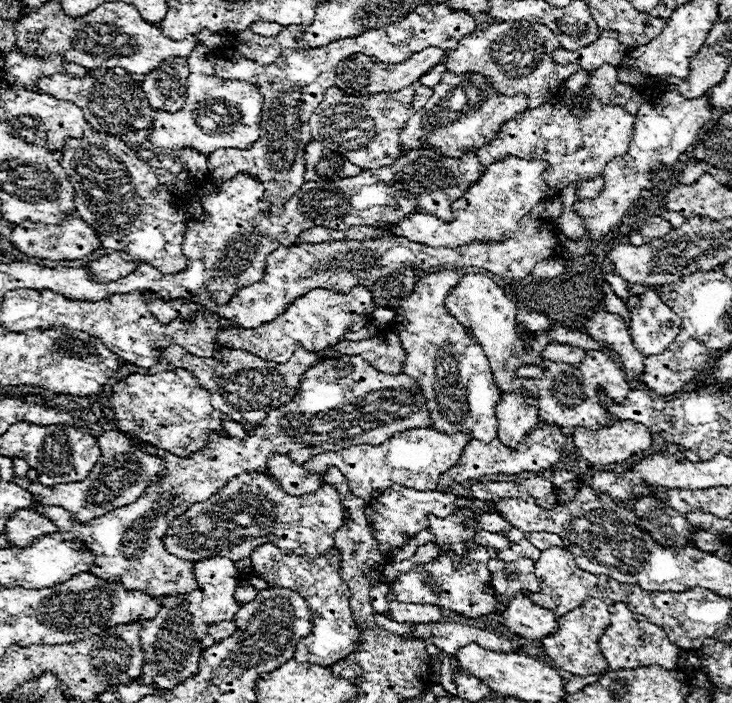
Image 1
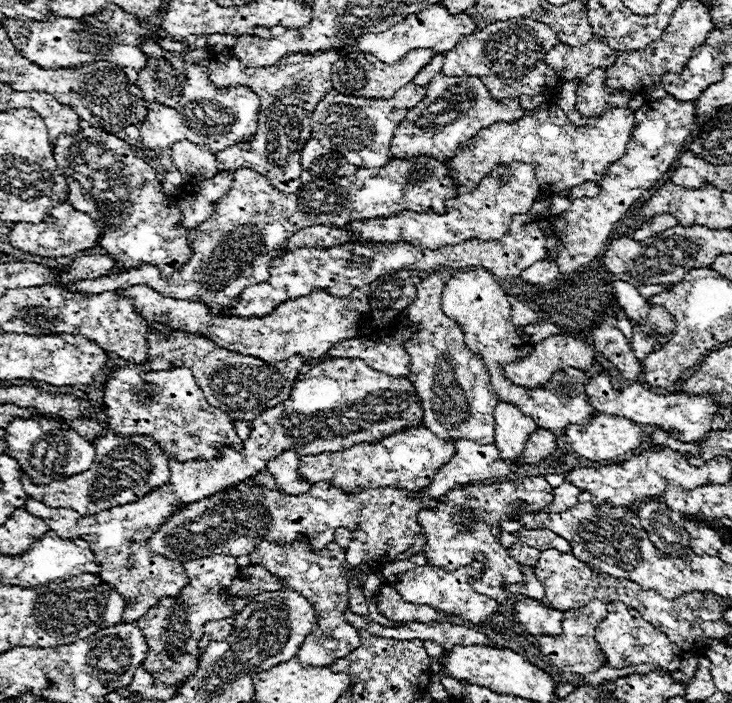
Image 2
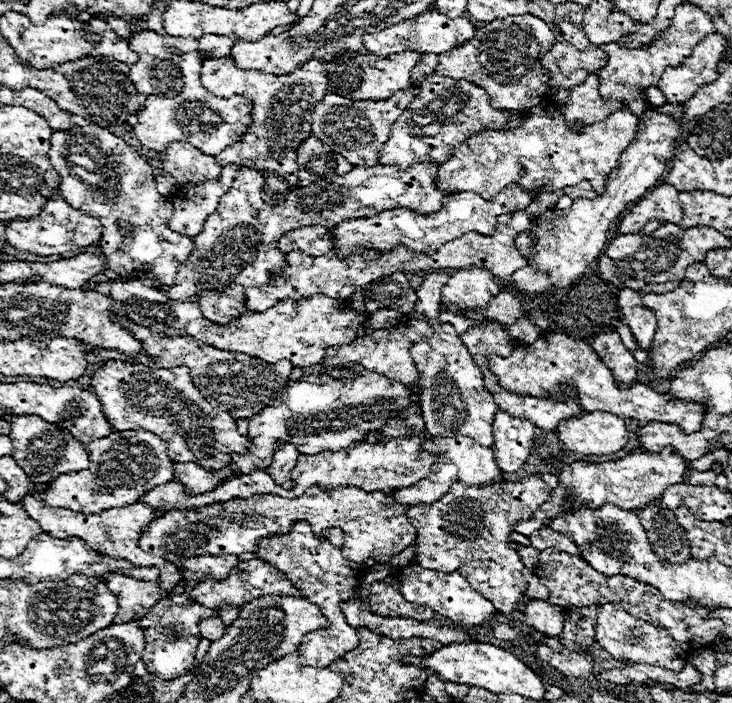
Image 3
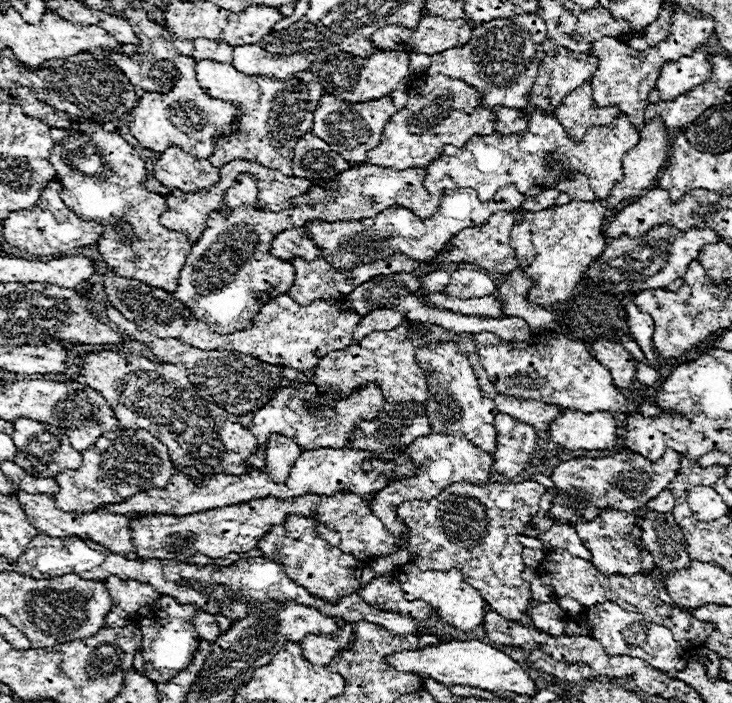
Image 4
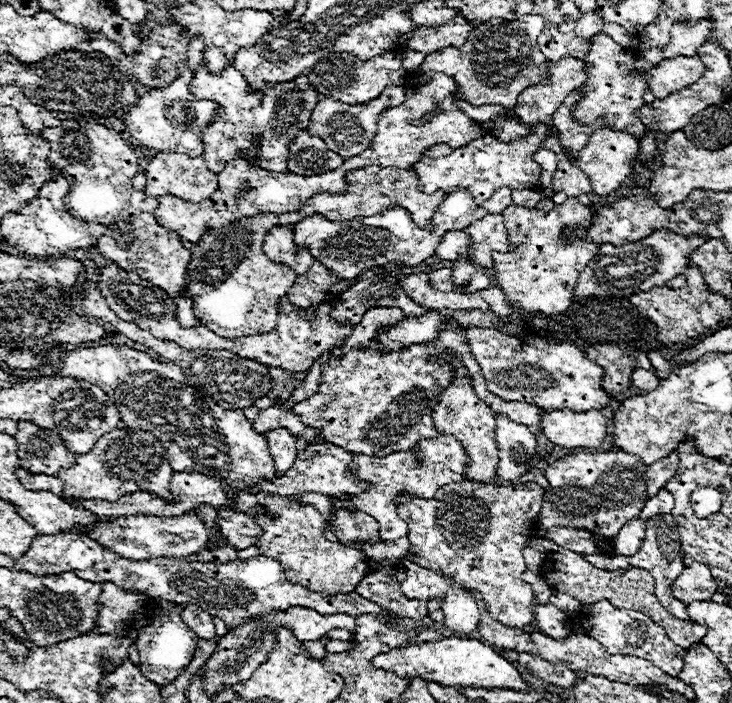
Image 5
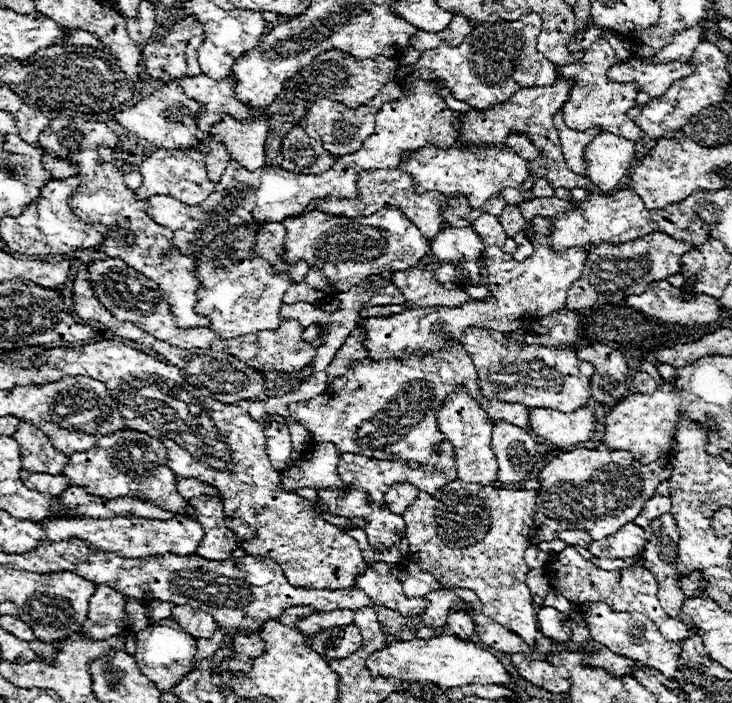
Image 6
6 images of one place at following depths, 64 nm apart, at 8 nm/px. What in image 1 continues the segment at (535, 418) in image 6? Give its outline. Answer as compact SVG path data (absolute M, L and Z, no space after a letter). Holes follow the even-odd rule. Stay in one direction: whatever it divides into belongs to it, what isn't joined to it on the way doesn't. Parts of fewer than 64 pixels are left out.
M618 420L602 430L578 426L572 440L590 464L622 464L636 454L642 456L654 444L654 436L642 424L630 420Z

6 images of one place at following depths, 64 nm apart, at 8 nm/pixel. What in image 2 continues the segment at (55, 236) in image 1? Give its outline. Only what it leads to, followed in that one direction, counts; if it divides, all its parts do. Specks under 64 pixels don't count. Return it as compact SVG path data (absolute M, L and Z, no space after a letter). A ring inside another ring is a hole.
M60 204L50 210L50 216L42 224L28 224L18 222L10 230L10 244L22 252L42 256L42 258L62 258L72 256L84 250L90 250L98 246L100 240L100 228L94 224L94 220L78 210L74 210L70 204Z

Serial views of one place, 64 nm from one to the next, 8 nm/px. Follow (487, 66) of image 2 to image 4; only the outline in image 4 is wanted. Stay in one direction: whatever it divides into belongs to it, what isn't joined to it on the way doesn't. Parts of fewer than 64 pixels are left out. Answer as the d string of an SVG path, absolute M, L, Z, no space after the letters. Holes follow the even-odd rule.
M514 16L510 20L490 20L474 28L468 44L460 48L450 48L446 52L432 56L432 66L428 74L444 74L450 78L466 80L472 88L484 94L482 102L488 108L526 108L528 94L538 78L538 64L534 64L534 44L542 44L548 38L546 22L538 16Z

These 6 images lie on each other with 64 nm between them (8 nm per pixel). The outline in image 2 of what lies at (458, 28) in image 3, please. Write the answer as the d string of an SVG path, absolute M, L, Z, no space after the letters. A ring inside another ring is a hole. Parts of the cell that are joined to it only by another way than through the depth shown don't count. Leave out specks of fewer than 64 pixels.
M432 4L432 6L422 8L416 14L406 16L404 22L400 22L396 26L390 26L384 32L378 32L378 34L362 34L362 36L354 38L352 42L346 42L342 46L342 50L372 54L372 56L376 56L378 60L382 60L386 64L394 64L404 54L408 54L410 50L416 50L416 48L430 48L430 50L434 50L438 54L448 52L450 48L454 48L458 44L458 40L462 40L462 36L468 36L474 30L476 30L476 24L474 24L474 20L466 12L450 14L444 6Z

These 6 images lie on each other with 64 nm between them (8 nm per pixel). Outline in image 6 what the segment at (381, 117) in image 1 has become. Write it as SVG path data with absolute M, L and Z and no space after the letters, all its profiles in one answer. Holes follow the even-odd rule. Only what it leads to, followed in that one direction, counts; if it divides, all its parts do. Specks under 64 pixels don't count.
M390 82L390 84L386 84L386 88L382 88L382 92L378 92L378 96L374 100L370 100L370 104L358 106L358 108L348 108L342 102L334 102L334 100L328 100L328 98L318 98L310 106L310 112L306 114L304 130L310 138L320 140L328 152L334 152L334 156L354 154L362 148L364 140L370 134L374 134L374 124L376 124L378 110L386 102L396 102L400 96L402 96L402 88L396 82Z

